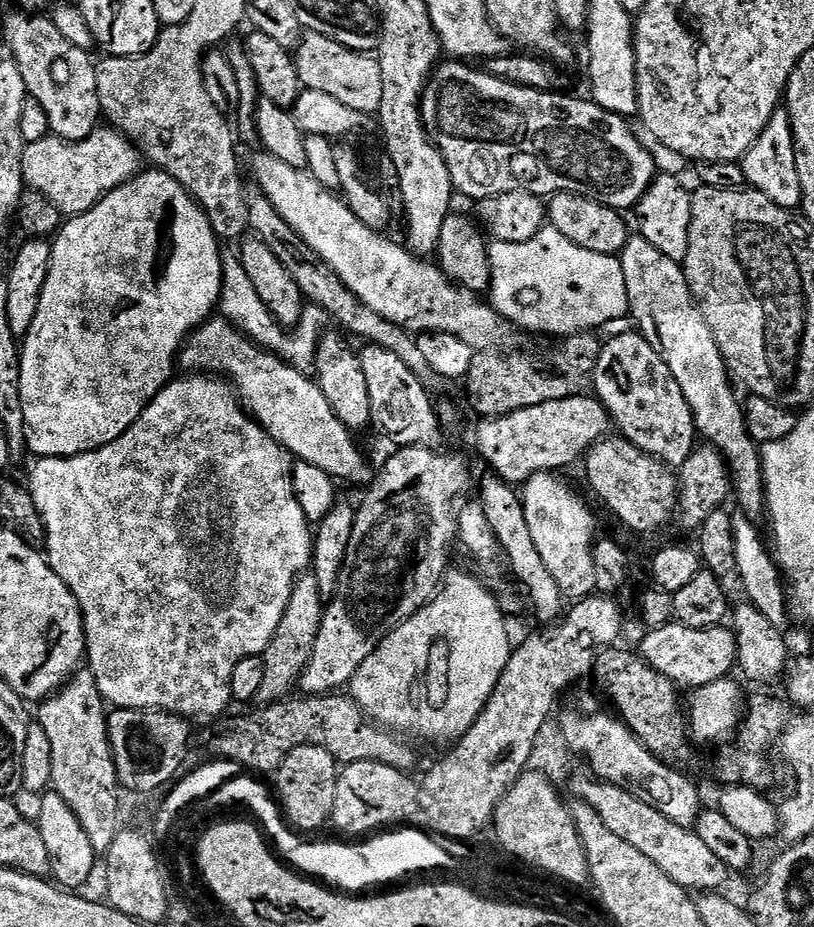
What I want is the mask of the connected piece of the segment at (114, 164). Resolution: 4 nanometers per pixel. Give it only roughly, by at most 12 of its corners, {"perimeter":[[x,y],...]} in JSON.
{"perimeter":[[123,132],[24,145],[22,174],[65,217],[142,171]]}

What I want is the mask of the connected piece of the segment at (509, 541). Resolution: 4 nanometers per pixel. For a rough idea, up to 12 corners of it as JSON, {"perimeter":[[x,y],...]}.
{"perimeter":[[488,474],[482,506],[503,557],[541,625],[566,597],[546,570],[517,489]]}

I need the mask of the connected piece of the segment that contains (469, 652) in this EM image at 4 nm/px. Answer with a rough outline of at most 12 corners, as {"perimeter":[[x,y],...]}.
{"perimeter":[[449,571],[362,662],[375,723],[455,741],[512,657],[501,603]]}

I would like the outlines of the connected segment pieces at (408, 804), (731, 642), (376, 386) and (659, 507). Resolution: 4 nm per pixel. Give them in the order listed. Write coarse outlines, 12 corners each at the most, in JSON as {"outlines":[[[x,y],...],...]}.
{"outlines":[[[382,762],[339,769],[331,823],[364,838],[420,807],[407,772]],[[669,622],[638,655],[684,690],[737,667],[727,627]],[[359,349],[372,424],[396,446],[442,431],[433,397],[394,350]],[[623,438],[583,457],[588,484],[632,532],[678,512],[678,476]]]}

